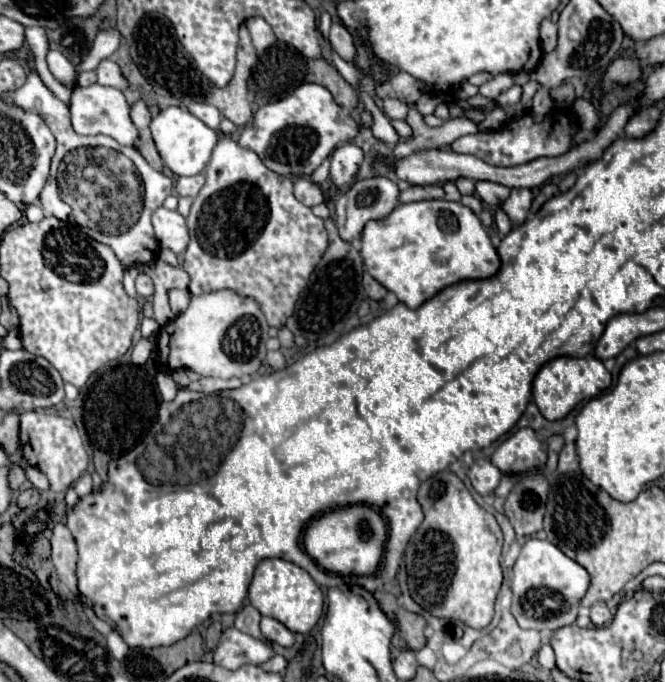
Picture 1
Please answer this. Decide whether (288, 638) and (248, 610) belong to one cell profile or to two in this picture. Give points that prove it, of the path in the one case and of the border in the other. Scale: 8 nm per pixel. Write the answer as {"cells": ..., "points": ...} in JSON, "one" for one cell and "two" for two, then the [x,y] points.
{"cells":"two","points":[[263,617],[260,620],[260,630],[261,633],[267,638],[267,641]]}

